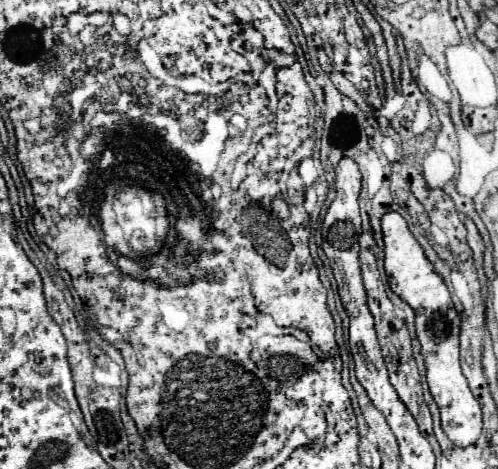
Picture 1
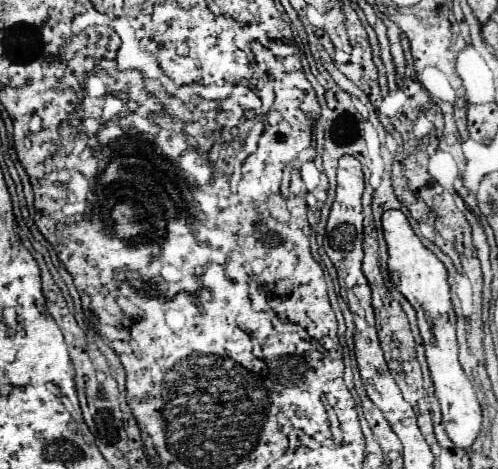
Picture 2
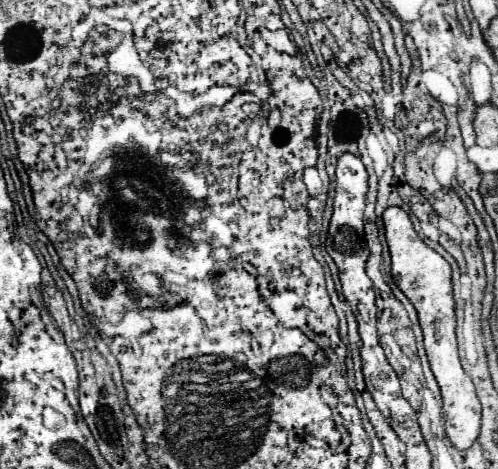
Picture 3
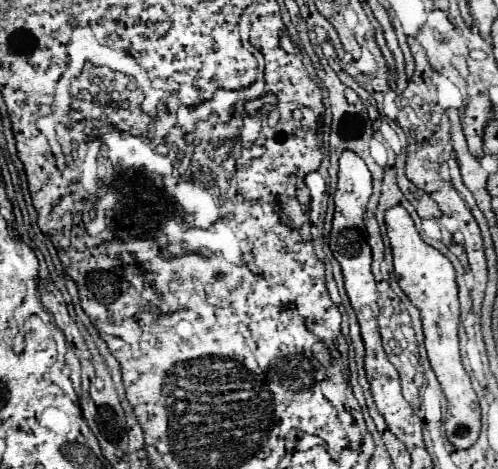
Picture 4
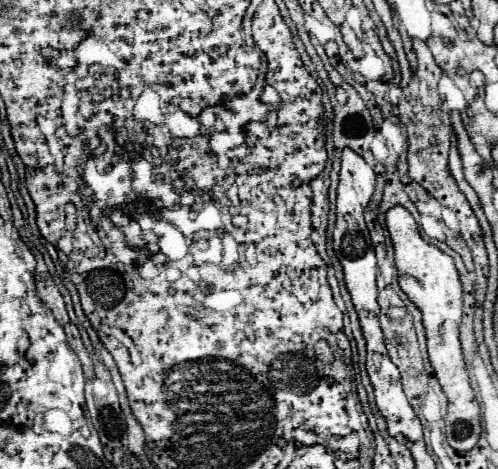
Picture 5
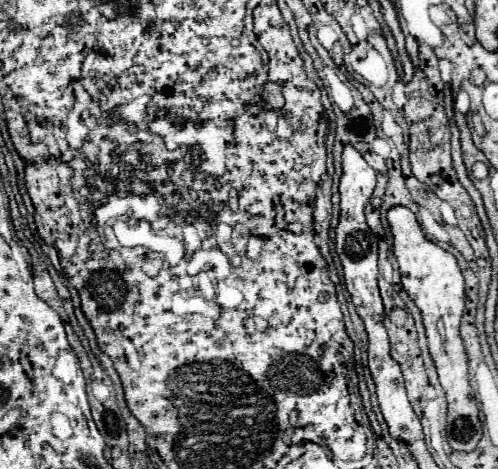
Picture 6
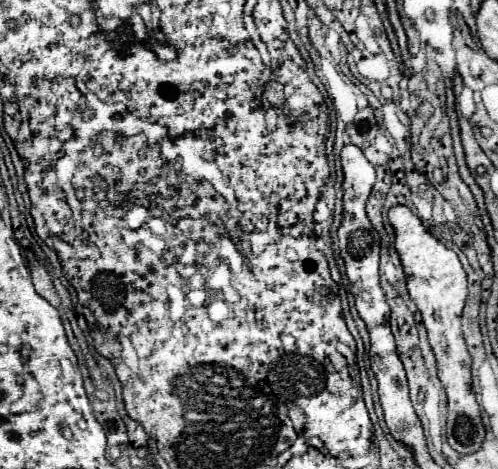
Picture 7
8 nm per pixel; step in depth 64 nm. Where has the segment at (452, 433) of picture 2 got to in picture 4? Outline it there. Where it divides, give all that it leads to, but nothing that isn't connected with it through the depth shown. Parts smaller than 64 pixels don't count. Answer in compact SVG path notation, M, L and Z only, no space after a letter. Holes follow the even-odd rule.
M394 206L386 212L388 238L394 256L394 270L398 276L398 284L402 292L410 298L410 302L420 310L424 336L426 336L426 352L430 358L430 366L442 386L442 392L448 400L446 414L446 438L456 448L470 448L480 434L480 404L476 392L470 384L470 376L466 374L460 362L458 350L458 322L460 322L460 302L458 302L458 284L452 262L440 254L436 248L428 246L416 226L412 216L402 206Z

